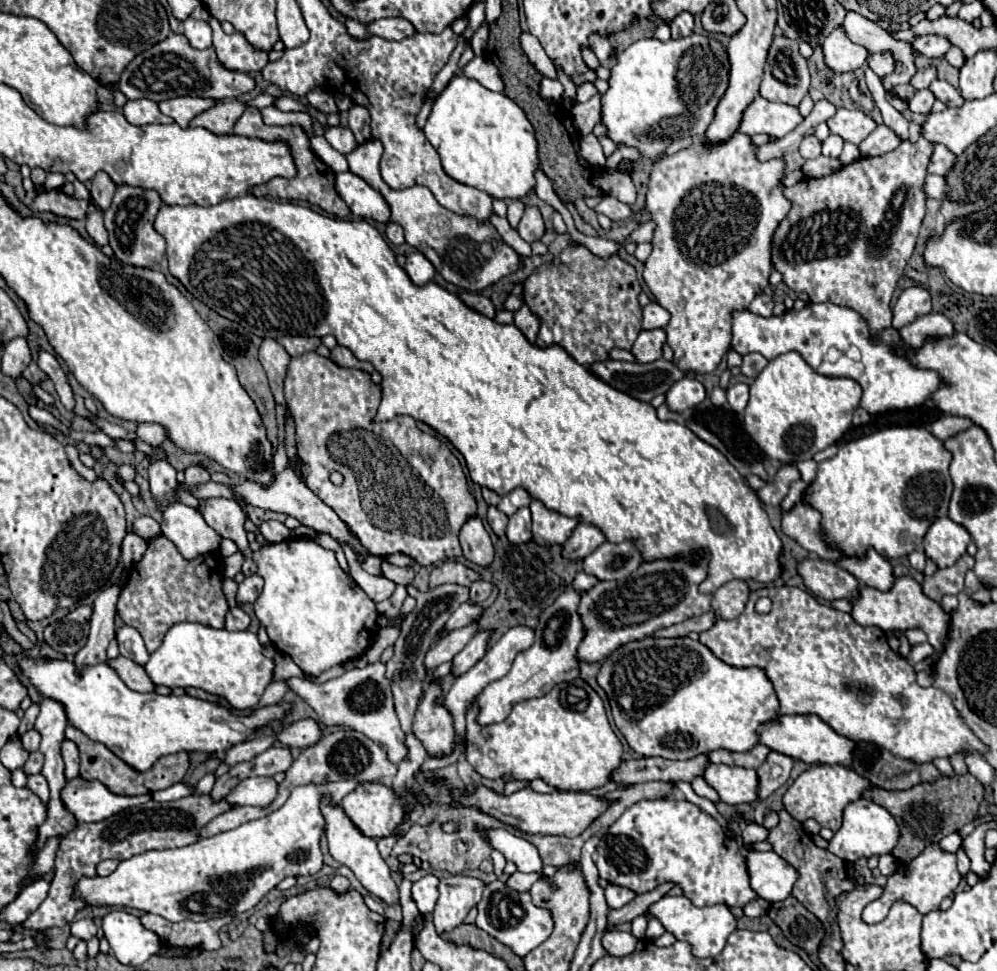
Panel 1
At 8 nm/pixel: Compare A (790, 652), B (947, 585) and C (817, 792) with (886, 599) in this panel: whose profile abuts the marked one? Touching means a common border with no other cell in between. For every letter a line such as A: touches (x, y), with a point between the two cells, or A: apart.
A: touches (866, 625)
B: touches (925, 594)
C: apart

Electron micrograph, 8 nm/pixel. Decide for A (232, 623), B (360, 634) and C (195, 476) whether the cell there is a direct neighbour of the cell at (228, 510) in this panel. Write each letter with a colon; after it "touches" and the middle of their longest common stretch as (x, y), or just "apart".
A: apart
B: touches (255, 561)
C: apart

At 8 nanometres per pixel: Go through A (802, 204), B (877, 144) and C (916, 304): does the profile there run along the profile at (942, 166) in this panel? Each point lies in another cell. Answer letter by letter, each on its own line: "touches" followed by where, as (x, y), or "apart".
A: touches (930, 158)
B: apart
C: apart

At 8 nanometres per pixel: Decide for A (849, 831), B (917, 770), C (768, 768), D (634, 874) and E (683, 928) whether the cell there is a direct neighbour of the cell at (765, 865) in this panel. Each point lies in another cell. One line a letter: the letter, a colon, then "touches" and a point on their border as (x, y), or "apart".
A: apart
B: apart
C: apart
D: touches (748, 876)
E: apart

